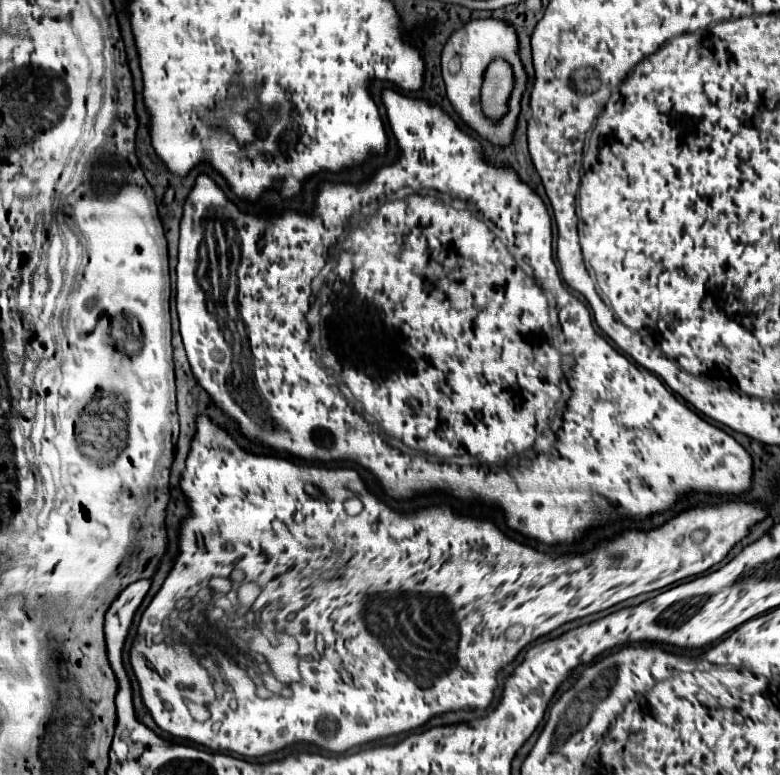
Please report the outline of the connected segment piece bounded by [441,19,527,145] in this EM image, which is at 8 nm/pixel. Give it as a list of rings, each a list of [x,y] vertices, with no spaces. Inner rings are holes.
[[[475,19],[475,21],[469,21],[459,31],[455,31],[455,35],[451,35],[451,39],[447,41],[447,45],[443,49],[443,57],[441,57],[447,97],[451,99],[455,111],[461,115],[461,119],[469,127],[473,127],[479,135],[483,135],[485,139],[489,139],[497,145],[507,145],[511,141],[515,121],[519,115],[521,93],[523,93],[525,83],[527,83],[527,75],[525,75],[523,65],[519,61],[517,49],[519,49],[517,47],[517,33],[511,25],[497,21],[497,19]],[[495,59],[507,61],[509,67],[513,69],[513,91],[511,91],[511,97],[507,101],[507,113],[501,119],[487,119],[487,115],[483,113],[483,103],[481,103],[479,95],[481,95],[483,75],[485,75],[489,63]]]

